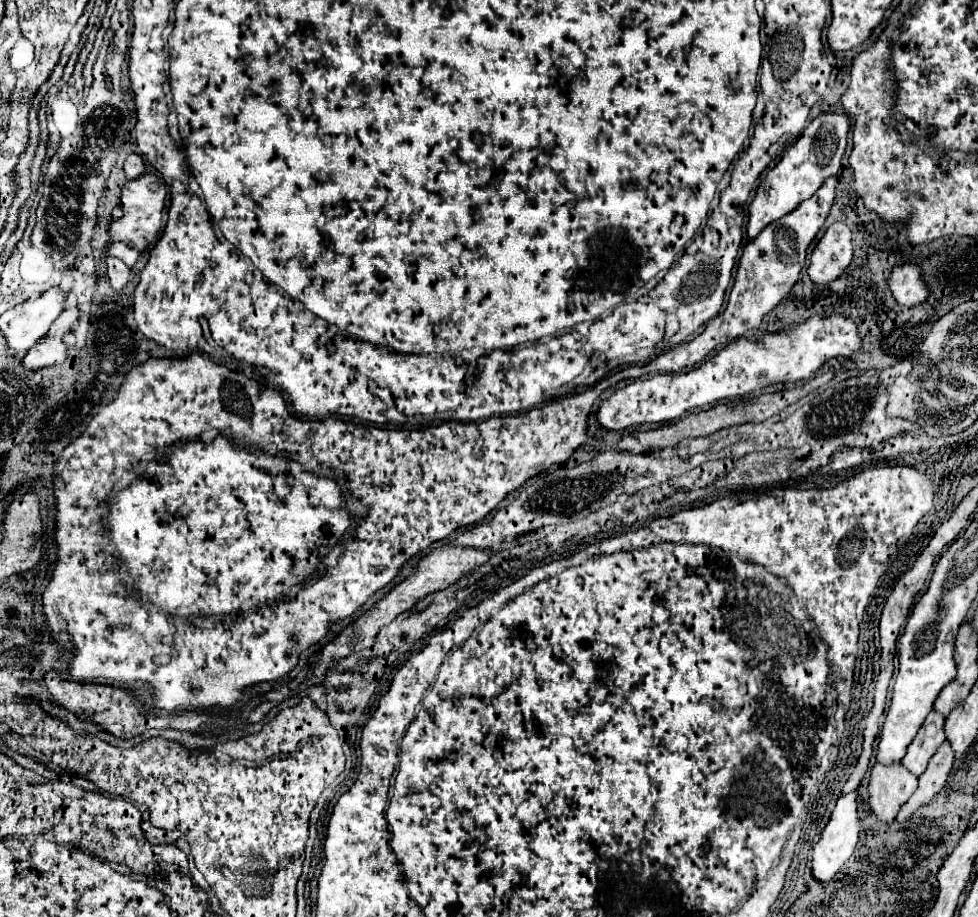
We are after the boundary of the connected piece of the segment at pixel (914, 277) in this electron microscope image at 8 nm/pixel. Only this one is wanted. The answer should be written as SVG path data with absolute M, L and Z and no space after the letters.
M914 265L894 267L888 283L900 305L912 307L926 301L928 297L928 287L922 279L922 273Z

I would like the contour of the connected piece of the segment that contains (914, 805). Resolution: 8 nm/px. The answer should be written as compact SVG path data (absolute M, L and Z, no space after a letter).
M944 741L938 751L932 755L932 759L928 761L926 771L920 775L920 783L918 789L914 791L914 795L908 799L908 803L902 805L900 813L896 819L908 819L910 813L914 813L914 809L918 809L920 805L928 803L932 797L936 797L940 793L940 789L946 785L948 773L952 769L954 763L954 751L950 747L948 741Z

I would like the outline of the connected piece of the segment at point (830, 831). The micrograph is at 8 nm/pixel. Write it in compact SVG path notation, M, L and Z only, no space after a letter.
M852 791L848 795L842 795L836 801L832 817L830 817L828 825L824 827L820 841L814 845L814 851L812 851L812 875L814 875L814 879L830 881L842 869L842 865L850 859L850 855L854 853L854 849L858 845L858 829L860 829L858 793Z

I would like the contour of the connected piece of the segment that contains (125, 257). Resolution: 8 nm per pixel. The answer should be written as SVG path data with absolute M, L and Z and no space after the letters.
M146 173L138 179L128 181L122 187L122 207L124 207L124 219L113 220L110 223L110 245L108 245L108 255L120 257L128 269L132 269L140 257L140 253L158 237L160 225L162 225L162 209L164 209L164 199L166 199L166 183L154 175Z

